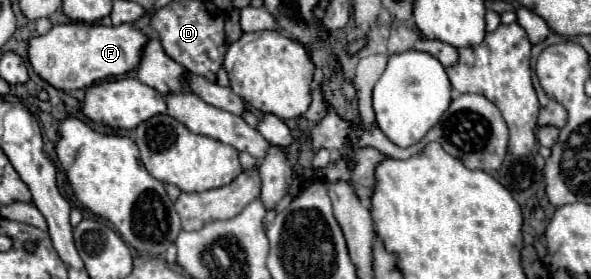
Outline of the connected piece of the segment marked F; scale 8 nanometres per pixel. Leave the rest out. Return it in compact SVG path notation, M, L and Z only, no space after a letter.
M70 22L70 24L54 26L44 36L32 38L28 46L28 58L34 72L54 88L78 90L78 88L88 88L98 80L116 78L134 70L140 64L142 50L148 44L148 40L150 36L146 34L146 30L134 24L90 26L84 22Z

